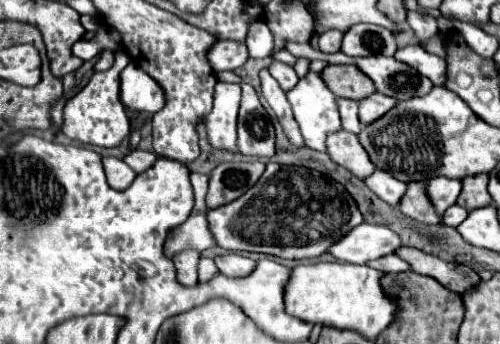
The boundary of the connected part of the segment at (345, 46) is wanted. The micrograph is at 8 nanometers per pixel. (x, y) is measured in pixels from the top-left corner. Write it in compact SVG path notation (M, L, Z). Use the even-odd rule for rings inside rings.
M356 24L344 34L340 50L346 56L370 56L370 54L394 56L396 40L394 34L382 26Z

